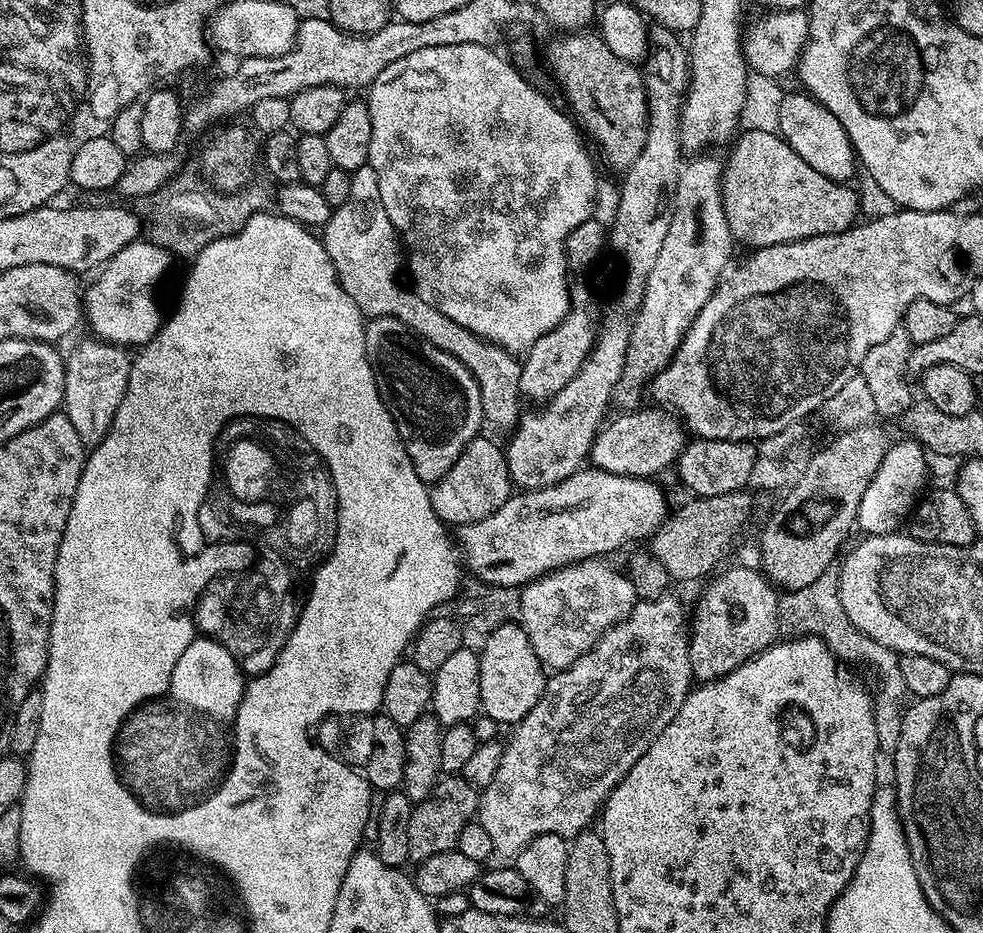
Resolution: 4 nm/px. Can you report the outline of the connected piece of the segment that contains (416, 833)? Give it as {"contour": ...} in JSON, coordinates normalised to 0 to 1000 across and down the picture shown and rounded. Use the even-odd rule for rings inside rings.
{"contour":[[[452,830],[445,836],[442,847],[432,857],[426,859],[417,872],[415,886],[415,920],[426,924],[433,920],[442,920],[442,915],[461,912],[466,902],[466,894],[470,894],[470,885],[481,882],[488,865],[485,846],[474,838],[471,831]]]}

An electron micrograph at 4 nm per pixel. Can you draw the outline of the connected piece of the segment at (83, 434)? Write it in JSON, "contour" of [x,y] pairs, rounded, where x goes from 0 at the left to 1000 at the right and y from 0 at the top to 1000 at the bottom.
{"contour":[[[89,362],[73,378],[68,378],[65,388],[64,442],[71,448],[79,469],[87,478],[97,478],[108,469],[116,452],[116,444],[128,422],[135,383],[129,382],[121,369],[109,369],[107,364]]]}

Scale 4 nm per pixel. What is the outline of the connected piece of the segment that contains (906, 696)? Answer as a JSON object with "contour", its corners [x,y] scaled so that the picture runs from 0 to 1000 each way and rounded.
{"contour":[[[845,603],[822,628],[803,631],[791,642],[791,675],[795,681],[802,684],[812,682],[831,682],[840,687],[842,695],[849,700],[857,710],[877,710],[883,712],[890,720],[891,740],[888,738],[888,763],[890,765],[890,786],[893,787],[894,804],[896,811],[908,811],[914,800],[914,790],[917,786],[918,770],[927,751],[928,745],[922,731],[919,730],[917,718],[917,702],[905,697],[878,680],[862,661],[857,651],[855,629],[855,605]]]}

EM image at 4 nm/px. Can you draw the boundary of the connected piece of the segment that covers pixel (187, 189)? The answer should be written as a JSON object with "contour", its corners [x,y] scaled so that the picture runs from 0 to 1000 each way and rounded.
{"contour":[[[195,167],[165,200],[139,213],[136,225],[145,236],[154,260],[174,270],[176,275],[195,279],[214,259],[244,249],[256,232],[274,220],[281,206],[280,196],[273,191],[264,192],[245,206],[220,206],[207,197],[202,168]]]}

